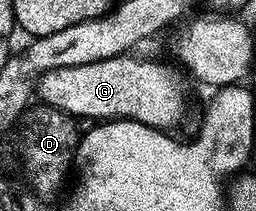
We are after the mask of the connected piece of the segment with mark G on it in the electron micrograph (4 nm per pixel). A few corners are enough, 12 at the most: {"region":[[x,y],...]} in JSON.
{"region":[[136,54],[55,68],[34,92],[81,121],[184,120],[179,74]]}

